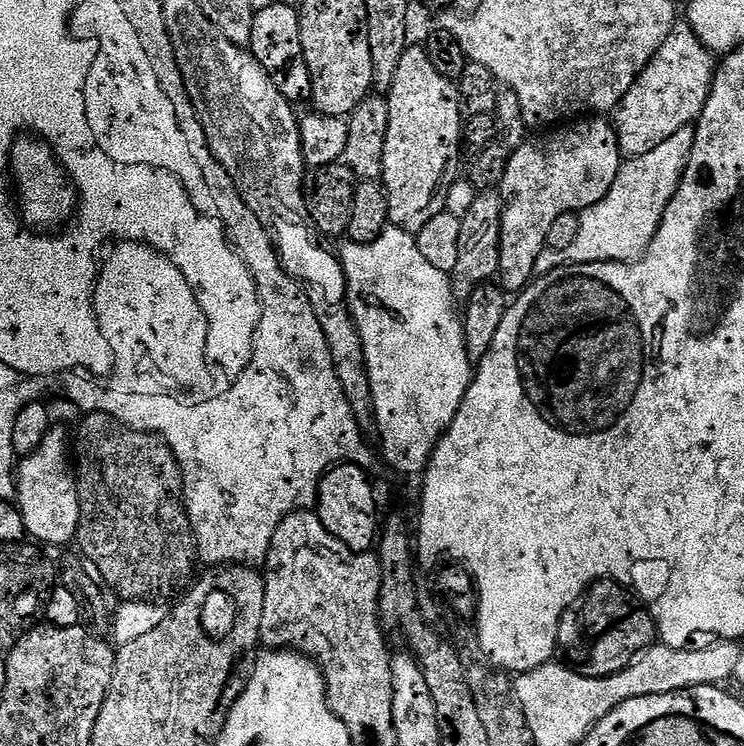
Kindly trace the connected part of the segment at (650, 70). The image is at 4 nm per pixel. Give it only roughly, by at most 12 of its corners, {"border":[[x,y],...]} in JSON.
{"border":[[691,29],[671,31],[621,95],[626,134],[676,136],[678,108],[711,87]]}

